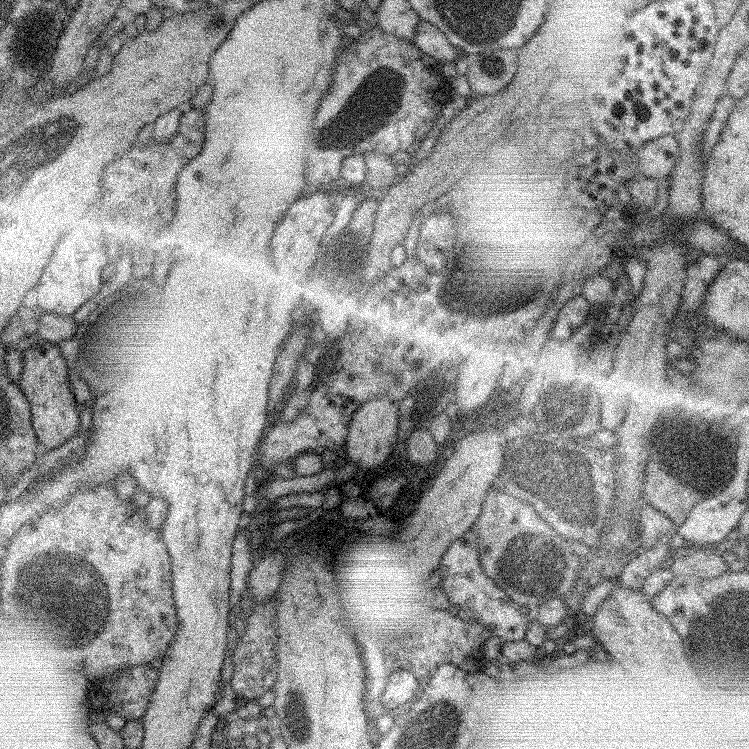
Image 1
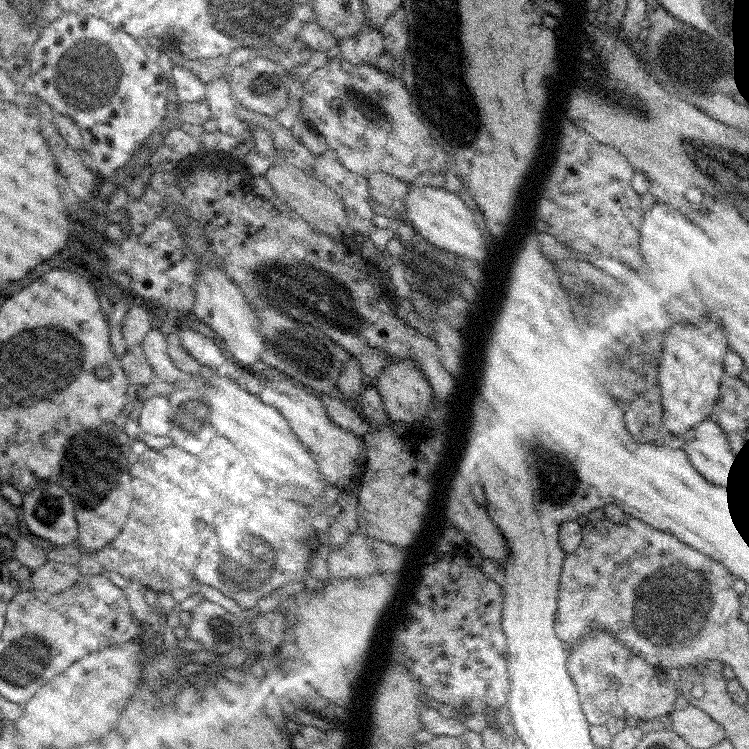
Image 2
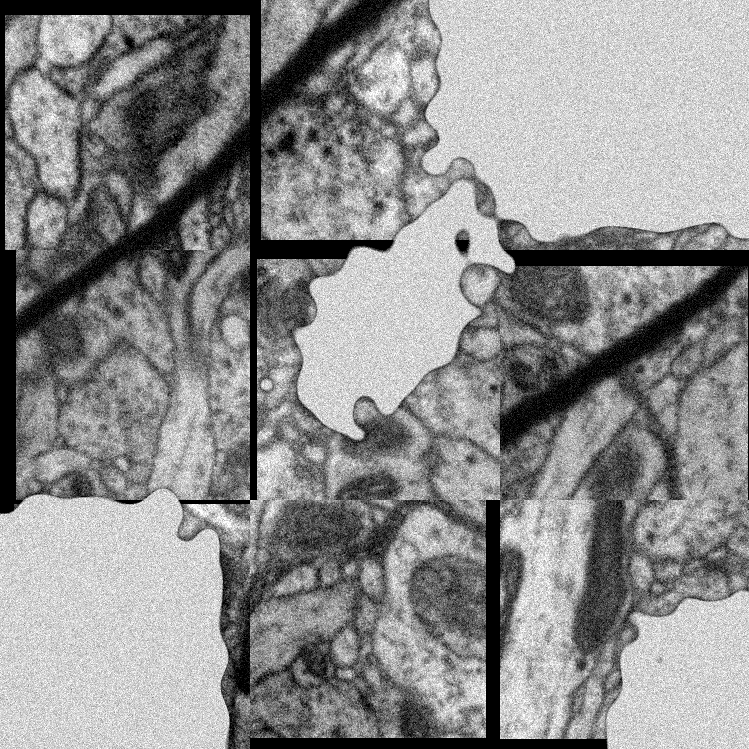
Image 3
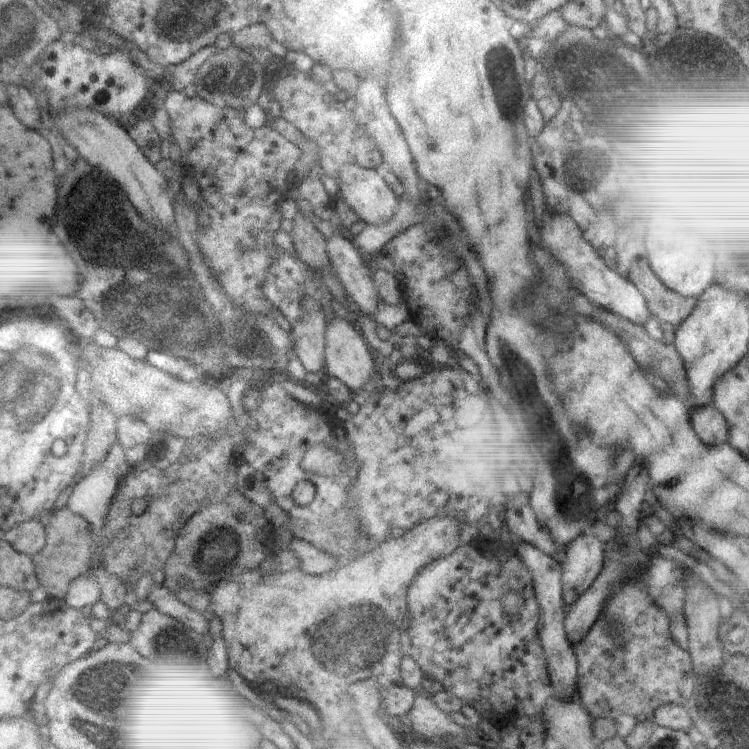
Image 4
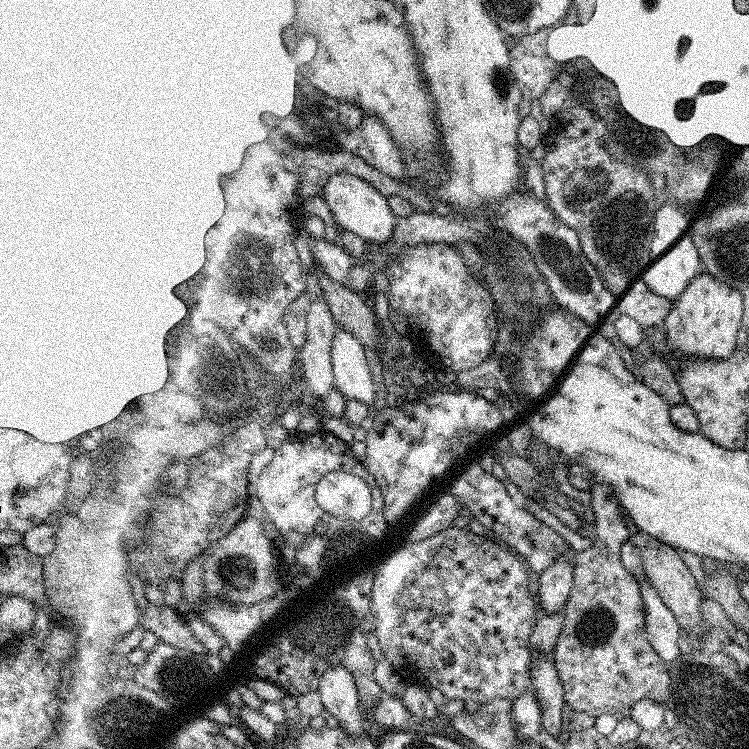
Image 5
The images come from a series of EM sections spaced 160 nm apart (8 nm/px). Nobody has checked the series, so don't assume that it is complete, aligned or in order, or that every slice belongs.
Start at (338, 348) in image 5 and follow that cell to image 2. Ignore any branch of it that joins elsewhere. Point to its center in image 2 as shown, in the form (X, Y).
(403, 388)

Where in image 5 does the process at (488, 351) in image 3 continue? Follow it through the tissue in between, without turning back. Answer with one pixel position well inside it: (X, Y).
(17, 615)

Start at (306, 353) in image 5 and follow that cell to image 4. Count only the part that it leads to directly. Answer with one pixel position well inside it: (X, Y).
(307, 335)

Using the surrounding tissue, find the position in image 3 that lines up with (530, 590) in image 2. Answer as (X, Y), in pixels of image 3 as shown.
(187, 322)

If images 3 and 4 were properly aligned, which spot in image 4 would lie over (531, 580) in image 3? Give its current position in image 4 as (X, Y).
(479, 76)

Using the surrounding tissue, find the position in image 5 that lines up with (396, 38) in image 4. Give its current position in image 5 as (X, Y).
(397, 53)

